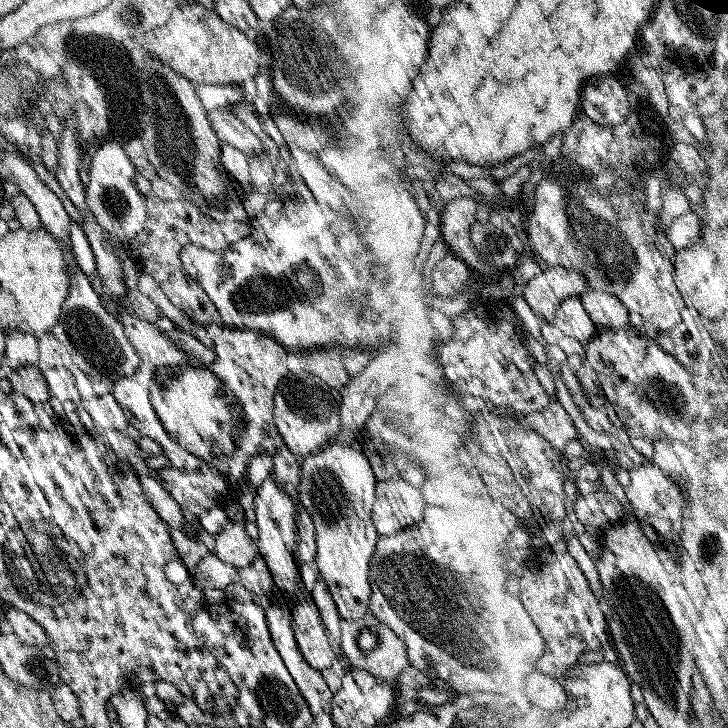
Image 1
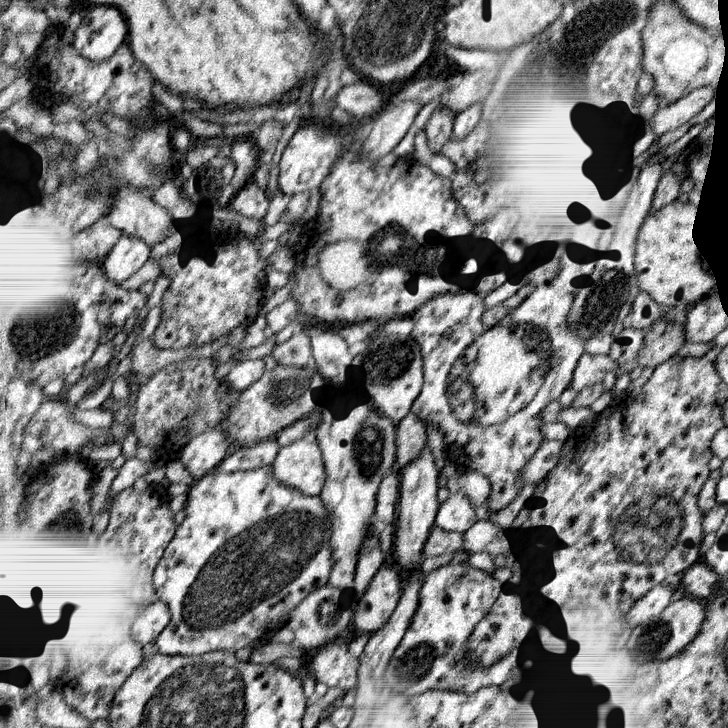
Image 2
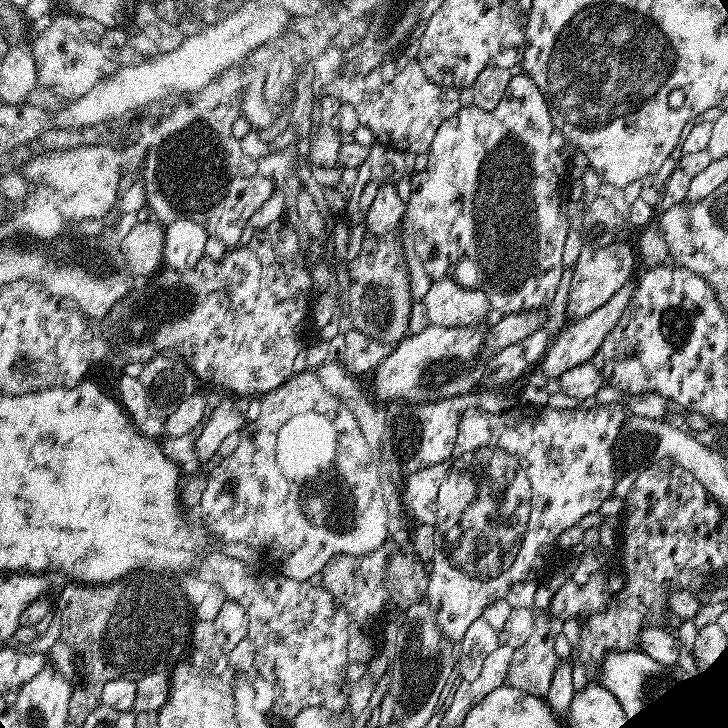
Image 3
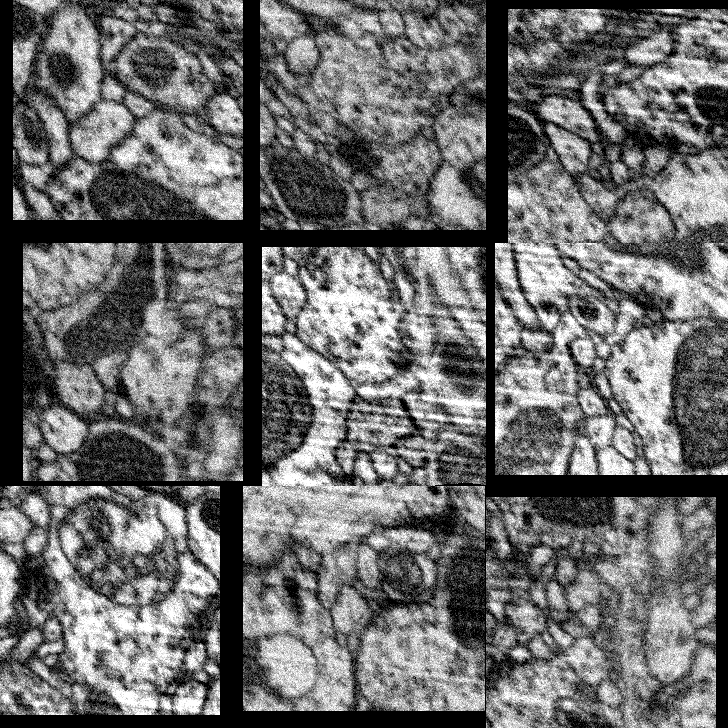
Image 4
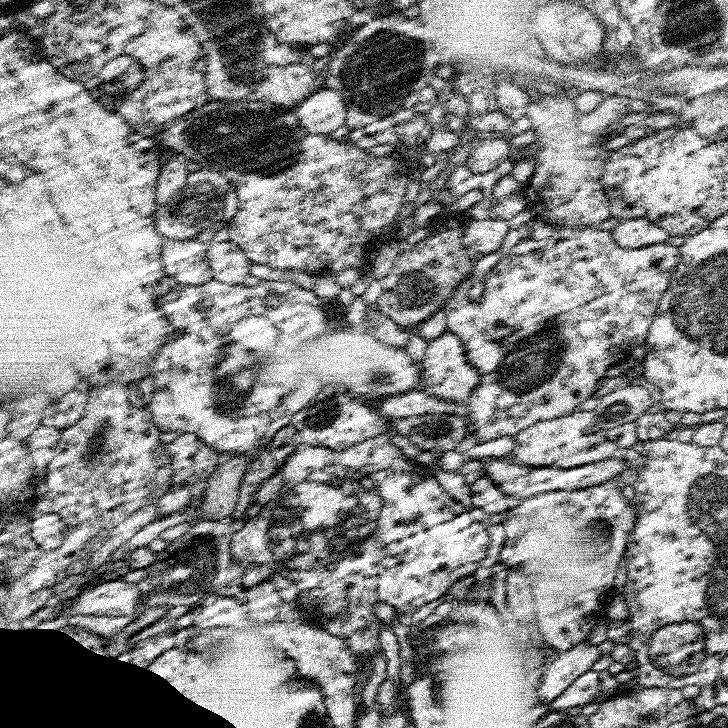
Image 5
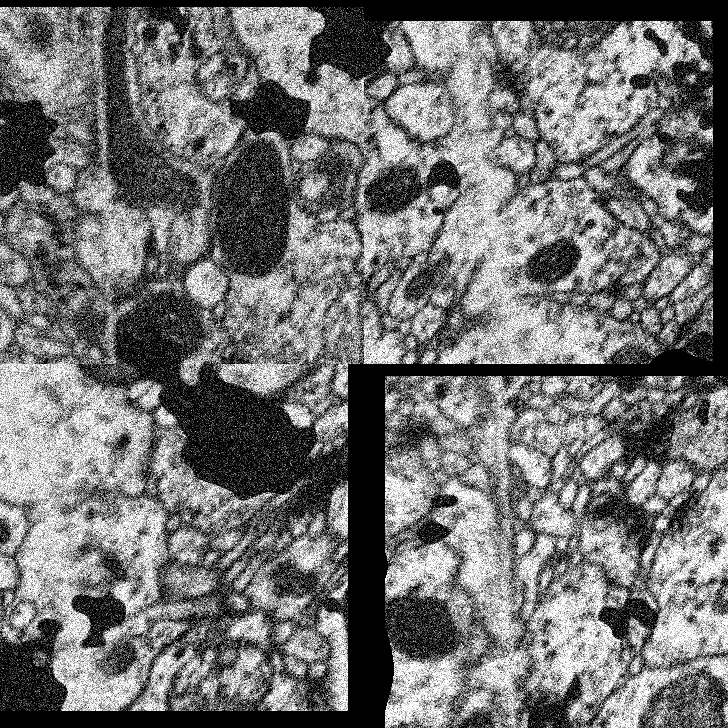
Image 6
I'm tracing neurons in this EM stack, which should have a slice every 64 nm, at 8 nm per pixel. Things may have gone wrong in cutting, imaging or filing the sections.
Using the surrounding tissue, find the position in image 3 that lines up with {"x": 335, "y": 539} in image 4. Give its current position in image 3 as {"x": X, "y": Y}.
{"x": 170, "y": 463}

